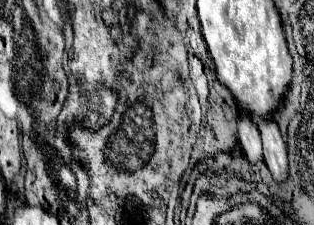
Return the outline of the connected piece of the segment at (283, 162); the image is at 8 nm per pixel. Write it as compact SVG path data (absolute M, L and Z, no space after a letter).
M269 117L261 119L257 127L263 139L263 161L273 173L273 179L281 183L287 179L287 147L279 133L279 125L275 123L275 119Z

